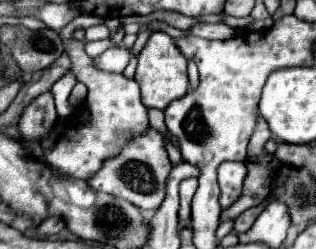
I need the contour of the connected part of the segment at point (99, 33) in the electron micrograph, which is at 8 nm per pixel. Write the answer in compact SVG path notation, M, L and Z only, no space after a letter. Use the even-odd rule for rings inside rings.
M95 25L85 31L85 41L99 41L99 39L107 39L107 37L109 37L109 29L105 25Z

